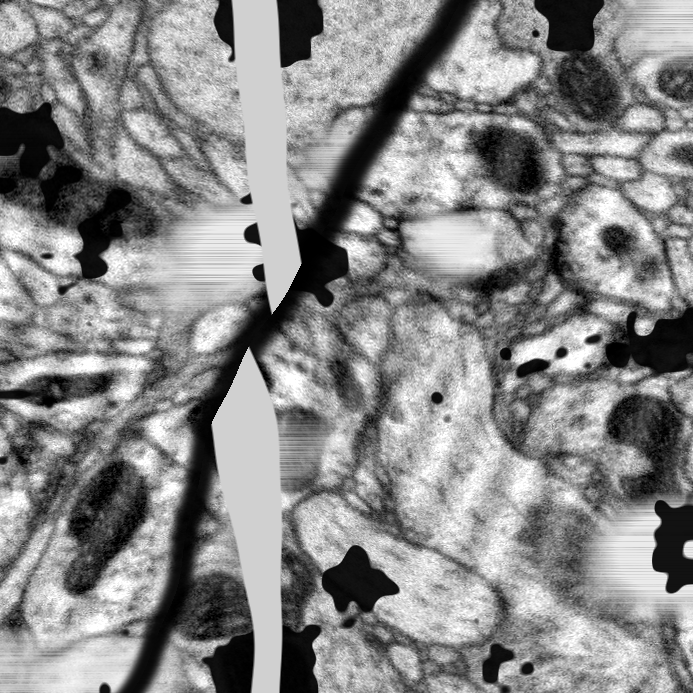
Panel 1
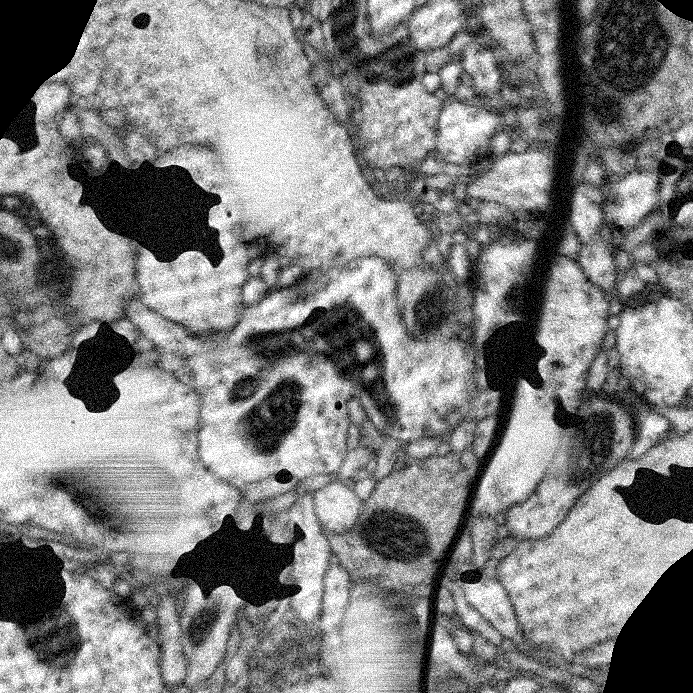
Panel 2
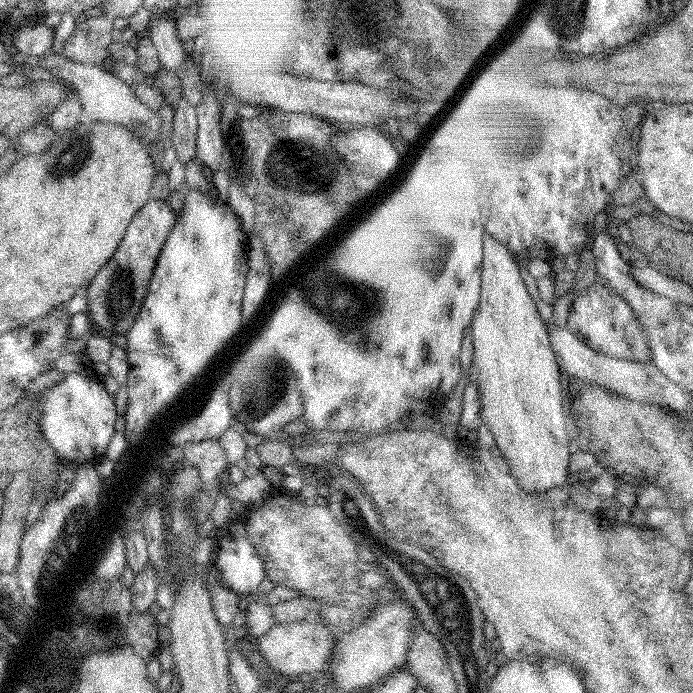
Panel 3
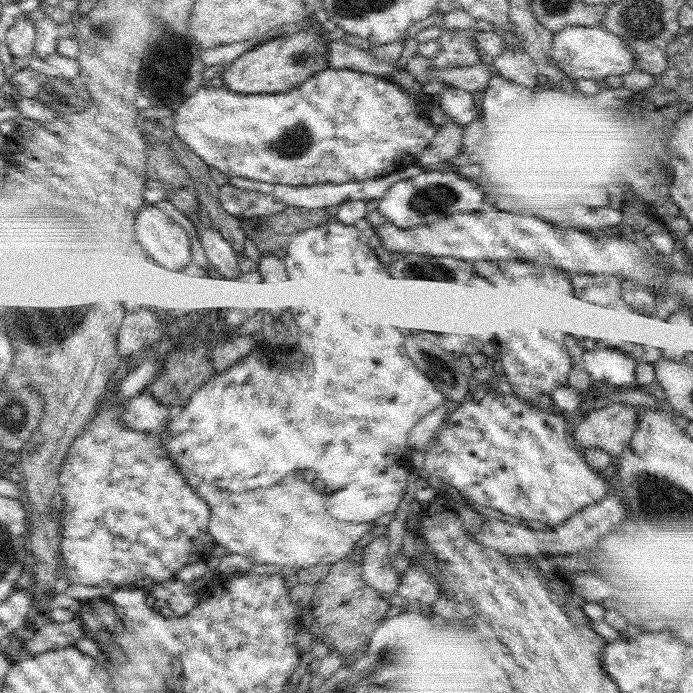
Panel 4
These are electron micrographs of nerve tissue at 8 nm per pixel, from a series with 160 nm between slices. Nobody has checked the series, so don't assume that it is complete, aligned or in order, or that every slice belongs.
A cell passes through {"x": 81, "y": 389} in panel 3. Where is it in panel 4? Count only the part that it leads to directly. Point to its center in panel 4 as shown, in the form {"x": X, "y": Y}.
{"x": 458, "y": 50}

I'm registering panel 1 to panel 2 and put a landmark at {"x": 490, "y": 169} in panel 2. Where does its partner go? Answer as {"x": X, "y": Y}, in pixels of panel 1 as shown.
{"x": 569, "y": 302}

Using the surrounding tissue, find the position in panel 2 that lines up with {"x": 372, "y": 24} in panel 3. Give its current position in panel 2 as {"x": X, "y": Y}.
{"x": 288, "y": 646}

